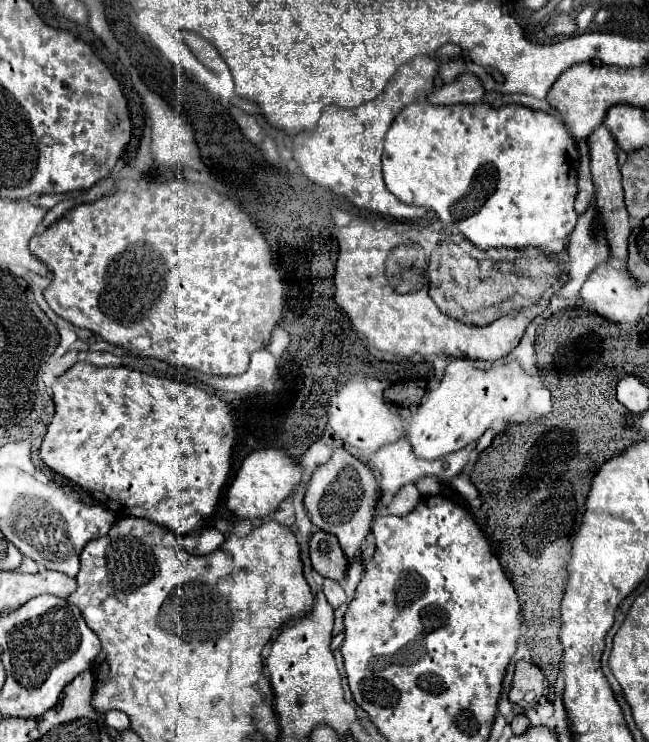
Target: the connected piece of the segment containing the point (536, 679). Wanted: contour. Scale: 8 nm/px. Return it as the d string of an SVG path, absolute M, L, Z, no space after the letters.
M517 661L513 685L511 685L511 691L509 691L509 701L525 707L523 695L527 691L535 691L537 695L541 695L543 689L545 689L545 677L543 677L541 669L531 661Z

